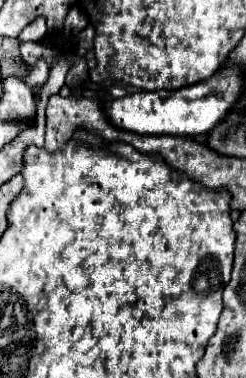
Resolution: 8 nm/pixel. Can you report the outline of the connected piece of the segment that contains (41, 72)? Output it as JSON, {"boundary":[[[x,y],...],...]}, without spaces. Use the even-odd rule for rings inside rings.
{"boundary":[[[38,60],[38,62],[32,66],[32,70],[30,70],[30,74],[28,74],[28,80],[30,80],[32,86],[44,84],[44,82],[48,80],[48,66],[46,66],[42,60]]]}

